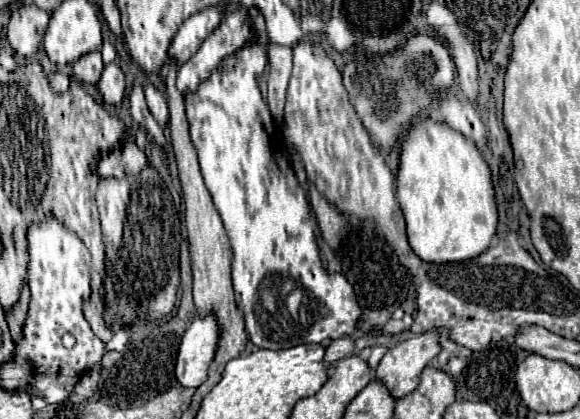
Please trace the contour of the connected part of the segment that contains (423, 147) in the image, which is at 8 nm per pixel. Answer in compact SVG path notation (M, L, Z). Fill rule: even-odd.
M426 120L410 130L408 140L404 142L400 154L396 196L406 218L408 242L424 262L442 264L442 262L460 262L476 258L476 254L488 250L496 234L498 210L490 168L482 158L482 154L478 152L478 148L474 146L474 142L466 140L460 132L454 132L448 124Z

